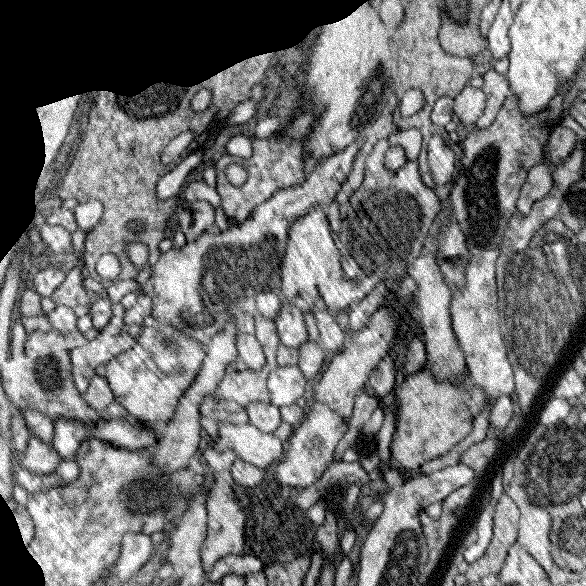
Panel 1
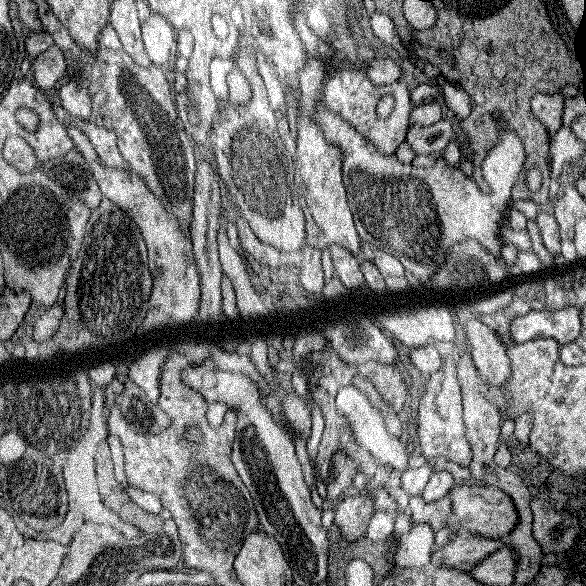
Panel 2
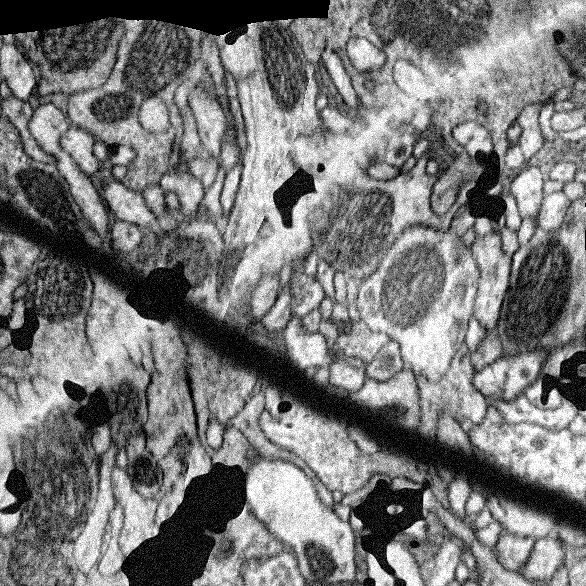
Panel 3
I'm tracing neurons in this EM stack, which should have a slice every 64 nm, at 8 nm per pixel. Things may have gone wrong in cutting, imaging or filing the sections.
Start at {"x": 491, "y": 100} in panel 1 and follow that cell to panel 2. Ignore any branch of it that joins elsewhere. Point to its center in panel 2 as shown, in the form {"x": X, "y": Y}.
{"x": 123, "y": 14}

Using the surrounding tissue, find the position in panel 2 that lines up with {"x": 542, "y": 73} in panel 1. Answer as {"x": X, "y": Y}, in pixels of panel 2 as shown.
{"x": 78, "y": 12}

